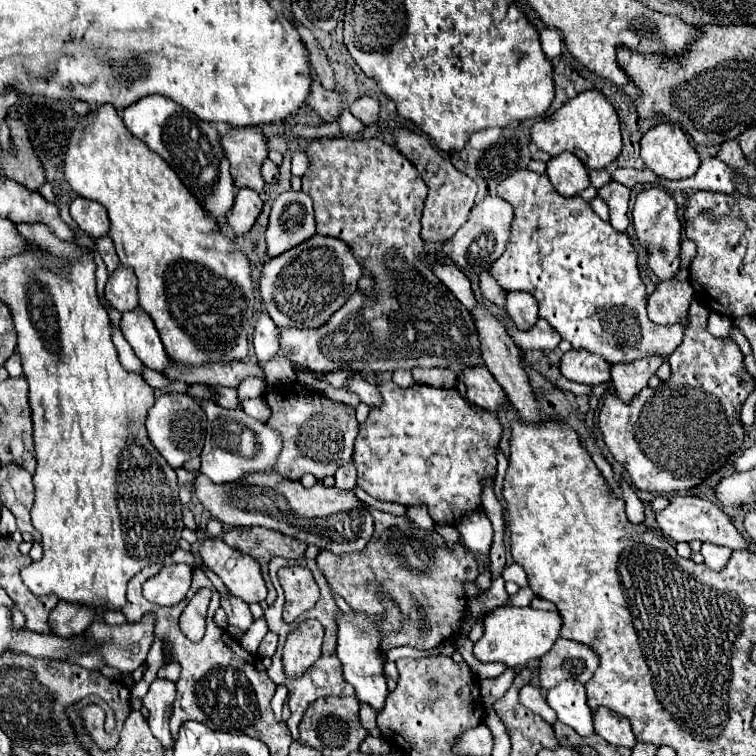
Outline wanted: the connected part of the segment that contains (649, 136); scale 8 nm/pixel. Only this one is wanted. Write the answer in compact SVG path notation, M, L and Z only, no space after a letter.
M659 122L641 138L641 158L657 176L669 180L689 178L701 160L683 130L675 124Z

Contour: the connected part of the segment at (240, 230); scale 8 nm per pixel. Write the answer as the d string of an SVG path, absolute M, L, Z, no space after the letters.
M243 188L237 192L235 196L235 204L227 216L227 224L229 228L237 234L237 236L243 236L247 234L257 216L261 214L261 208L263 208L263 200L259 198L257 192L253 192L251 188Z

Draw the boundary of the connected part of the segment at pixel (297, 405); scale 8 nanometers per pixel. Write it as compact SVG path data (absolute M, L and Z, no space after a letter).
M293 384L293 392L285 386L269 388L263 398L271 408L267 426L275 428L275 432L283 436L283 448L273 468L275 472L287 480L299 480L307 472L317 480L323 480L325 476L333 476L339 466L351 462L353 442L359 432L359 422L355 418L353 406L333 402L319 392L307 390L301 384Z

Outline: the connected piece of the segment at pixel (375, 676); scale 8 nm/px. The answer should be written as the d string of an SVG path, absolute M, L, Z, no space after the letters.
M391 602L385 604L385 618L381 620L379 626L373 624L373 618L367 618L363 614L351 612L351 614L341 614L337 624L339 624L339 640L337 640L337 656L343 664L343 674L347 682L355 688L355 696L361 704L369 704L375 712L381 712L388 695L386 679L383 675L383 664L381 658L377 656L379 646L381 646L381 634L399 630L403 620L403 614L399 612L397 606Z

